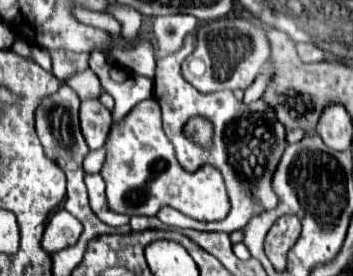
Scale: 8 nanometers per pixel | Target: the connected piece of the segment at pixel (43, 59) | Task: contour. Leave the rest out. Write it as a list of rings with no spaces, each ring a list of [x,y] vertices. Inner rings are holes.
[[[32,45],[30,51],[32,51],[32,61],[38,63],[42,69],[50,71],[50,55],[48,55],[48,51],[42,49],[42,47],[38,47],[38,45]]]

